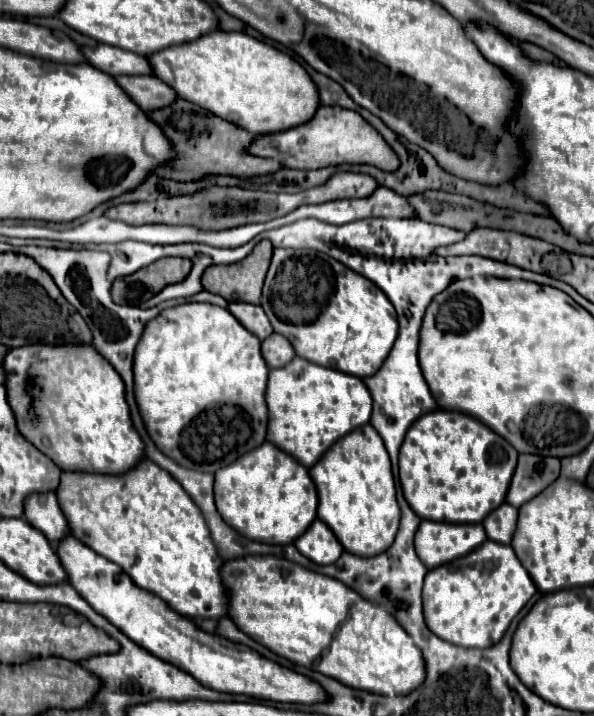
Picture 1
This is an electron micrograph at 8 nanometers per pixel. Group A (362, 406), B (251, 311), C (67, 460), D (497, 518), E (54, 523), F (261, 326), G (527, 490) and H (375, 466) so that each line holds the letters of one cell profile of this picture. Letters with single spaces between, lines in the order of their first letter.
A
B F
C
D
E
G
H

